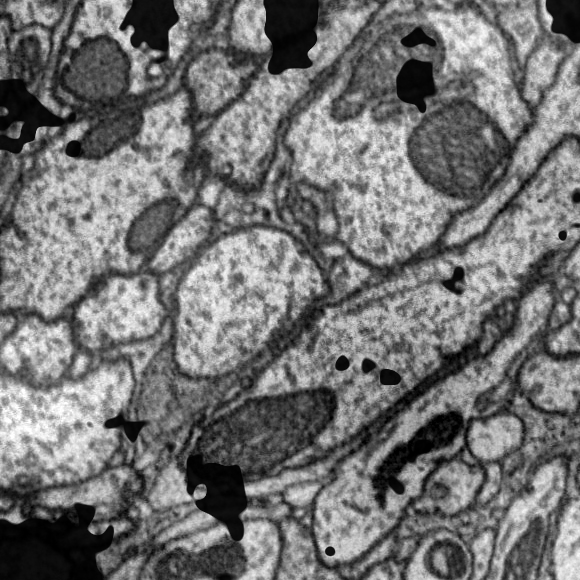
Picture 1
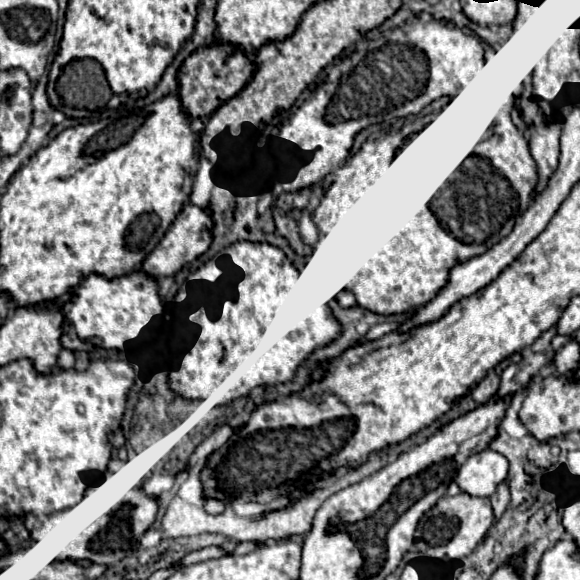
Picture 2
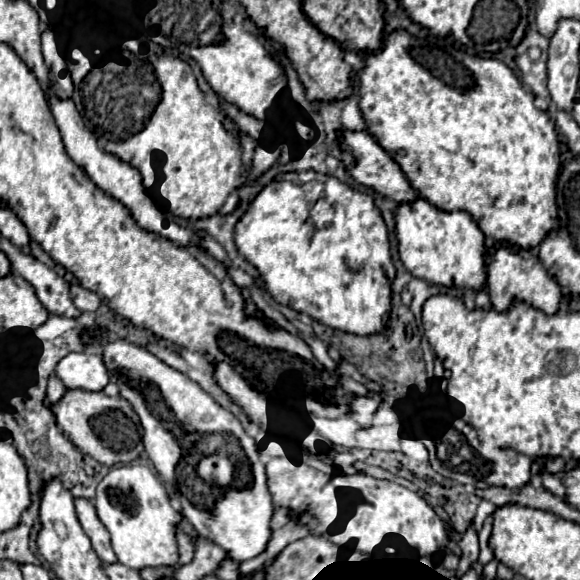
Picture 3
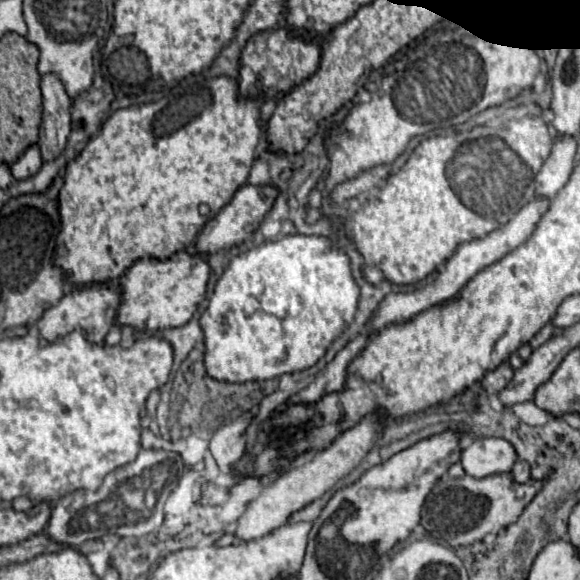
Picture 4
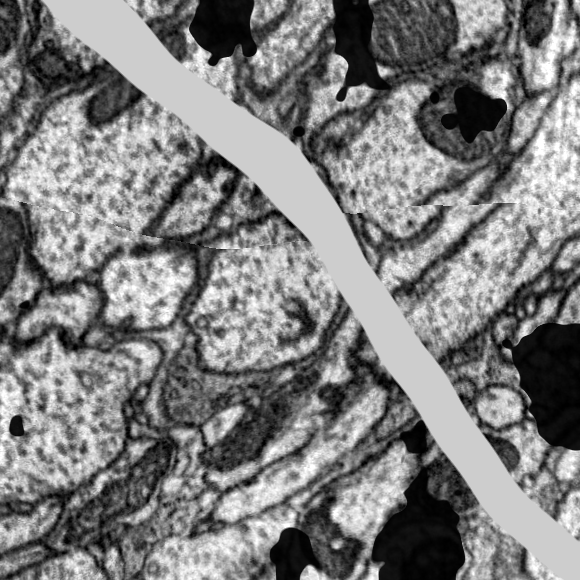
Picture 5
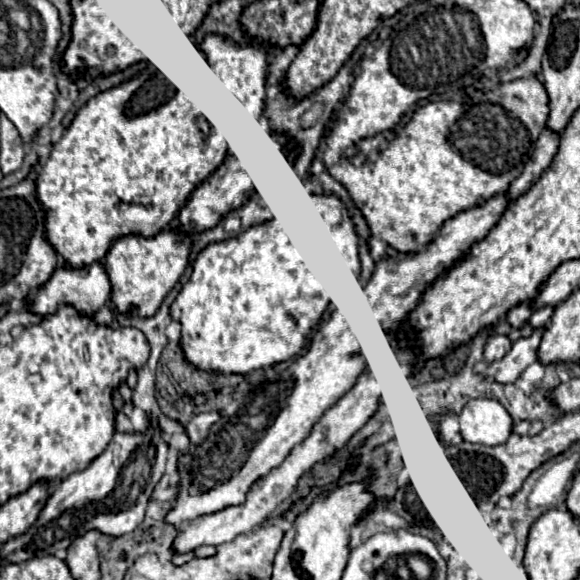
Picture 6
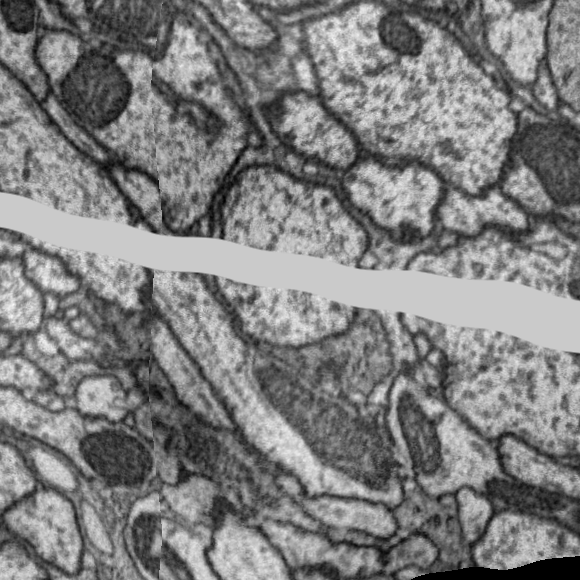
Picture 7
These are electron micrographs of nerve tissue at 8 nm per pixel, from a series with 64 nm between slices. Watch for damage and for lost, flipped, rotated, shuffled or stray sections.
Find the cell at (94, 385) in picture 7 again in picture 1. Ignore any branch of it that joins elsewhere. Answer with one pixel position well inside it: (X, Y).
(492, 439)

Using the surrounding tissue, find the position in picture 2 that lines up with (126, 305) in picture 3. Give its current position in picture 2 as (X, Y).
(443, 400)

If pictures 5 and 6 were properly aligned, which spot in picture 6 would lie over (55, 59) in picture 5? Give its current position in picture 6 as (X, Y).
(81, 67)

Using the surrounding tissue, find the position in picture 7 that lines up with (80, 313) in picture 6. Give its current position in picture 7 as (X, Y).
(483, 241)

